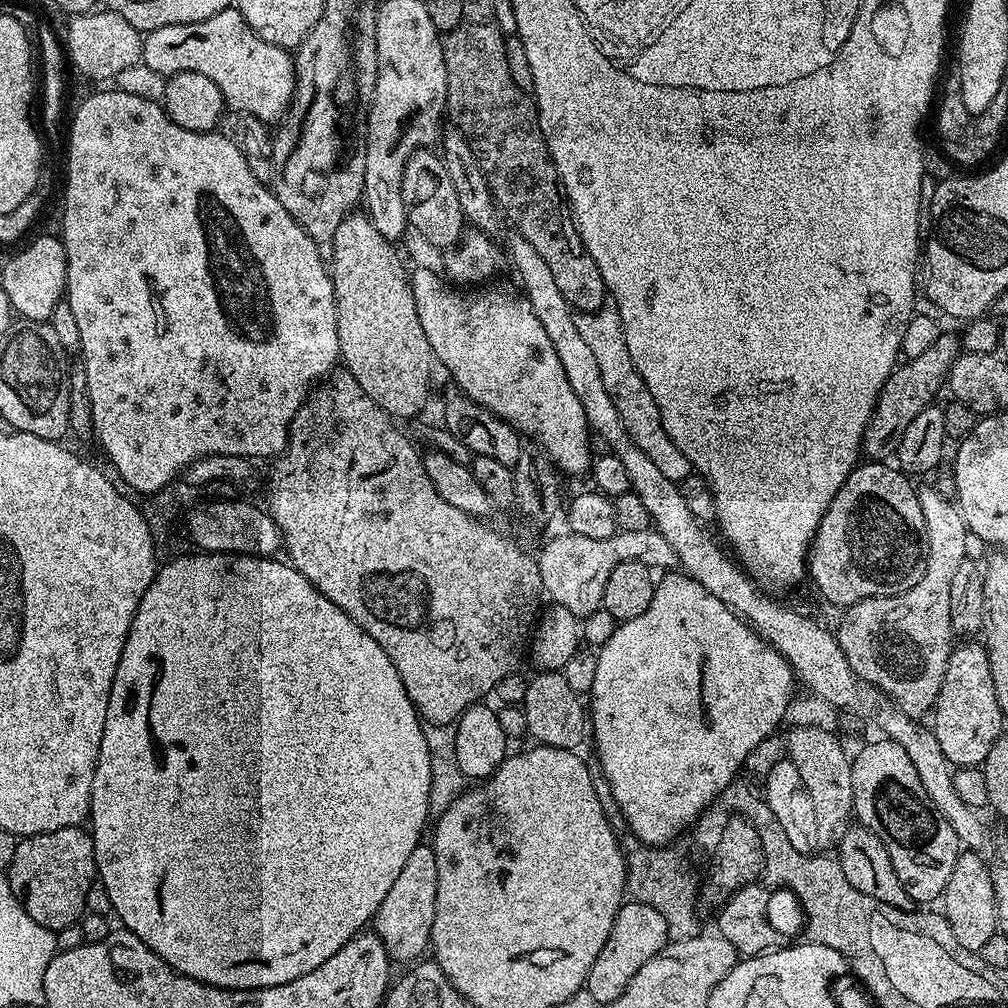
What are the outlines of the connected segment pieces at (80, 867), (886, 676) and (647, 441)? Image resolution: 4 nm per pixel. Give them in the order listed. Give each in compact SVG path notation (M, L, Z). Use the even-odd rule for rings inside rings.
M80 826L25 836L16 845L14 862L10 862L6 875L14 898L18 898L26 914L38 926L61 932L85 915L86 896L97 879L92 837Z
M920 488L918 492L922 518L924 519L924 538L926 541L926 570L923 578L910 590L900 596L867 596L856 604L847 605L844 621L840 629L835 629L836 641L842 646L842 654L846 654L846 662L850 662L850 670L859 680L874 685L877 690L894 701L905 714L913 718L923 717L931 713L934 706L932 697L936 695L940 675L944 669L944 658L948 640L948 607L950 607L950 582L958 566L969 555L968 540L970 533L960 517L960 510L949 499L944 500L940 493L932 488Z
M605 306L597 312L579 313L576 316L576 325L578 334L582 334L586 346L590 346L590 351L598 362L602 382L616 404L618 414L626 426L632 443L636 444L642 454L646 454L646 458L650 458L650 462L654 462L654 466L658 466L658 470L662 470L666 478L682 482L686 477L693 475L692 463L682 454L682 450L678 450L678 446L674 446L670 434L666 434L660 412L656 409L656 403L652 397L652 389L645 383L644 377L638 374L635 361L630 358L630 350L626 350L628 338L622 330L622 322L619 320L617 309ZM641 406L642 415L637 412Z

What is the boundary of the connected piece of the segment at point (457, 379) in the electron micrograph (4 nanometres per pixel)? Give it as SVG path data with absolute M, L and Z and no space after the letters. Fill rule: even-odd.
M428 266L416 269L413 267L410 283L414 306L418 310L418 322L422 330L426 330L426 338L439 367L441 364L452 375L453 382L457 384L453 385L463 395L469 396L488 412L493 412L499 420L505 420L521 437L535 442L556 468L560 467L568 476L587 477L594 459L594 452L588 449L588 419L582 410L582 402L578 402L578 394L574 394L566 378L566 370L562 370L562 362L558 362L558 354L542 322L538 322L538 314L534 314L528 299L520 296L516 298L512 290L504 295L488 292L488 296L456 296L456 292L448 292L448 288L440 288L440 284L432 280L432 271Z

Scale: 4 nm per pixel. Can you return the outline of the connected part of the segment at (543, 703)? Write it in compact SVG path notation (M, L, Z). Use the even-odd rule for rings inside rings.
M541 671L528 680L528 689L522 705L522 724L535 743L550 748L579 749L586 740L586 704L580 701L563 671Z

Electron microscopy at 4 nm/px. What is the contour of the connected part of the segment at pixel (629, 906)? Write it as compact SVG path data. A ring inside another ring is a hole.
M625 902L620 905L618 914L610 926L610 938L606 938L606 946L598 950L598 958L594 958L594 966L590 966L586 990L596 999L597 1005L606 1006L614 1002L630 986L630 978L663 950L669 943L667 922L662 914L653 906L637 902Z

